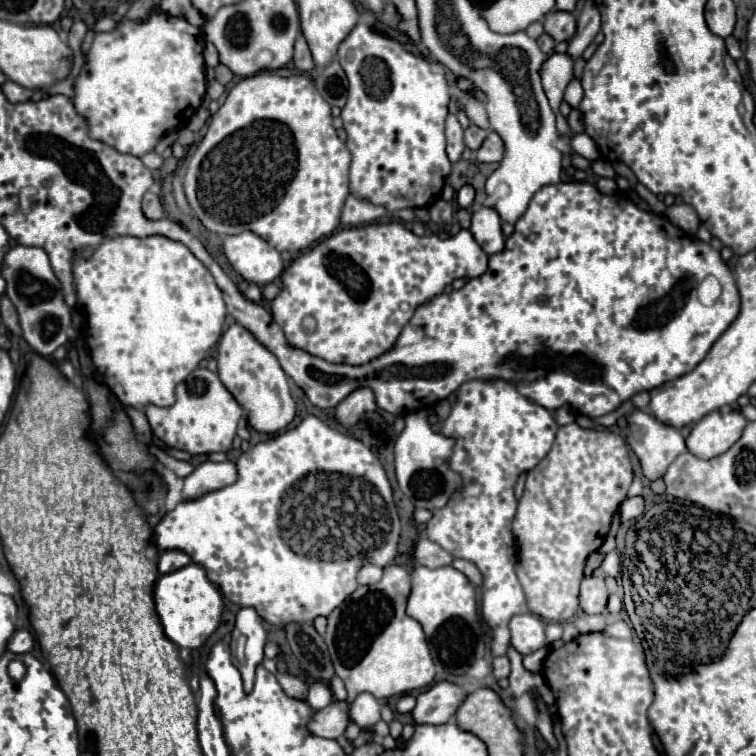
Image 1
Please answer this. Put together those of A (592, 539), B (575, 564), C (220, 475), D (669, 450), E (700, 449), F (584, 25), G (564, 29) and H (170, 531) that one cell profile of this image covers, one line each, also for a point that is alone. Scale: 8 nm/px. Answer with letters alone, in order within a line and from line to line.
A B
C
D
E
F
G
H

